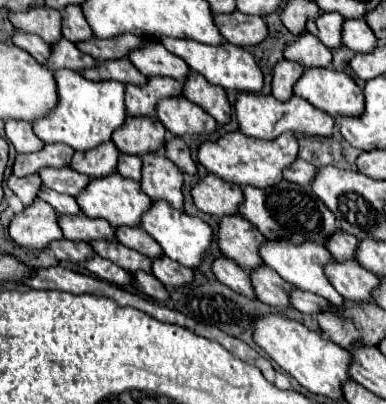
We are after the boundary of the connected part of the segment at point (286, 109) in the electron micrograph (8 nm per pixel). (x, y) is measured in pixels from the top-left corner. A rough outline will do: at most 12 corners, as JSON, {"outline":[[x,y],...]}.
{"outline":[[239,94],[239,130],[259,140],[283,132],[333,136],[333,118],[293,96]]}

